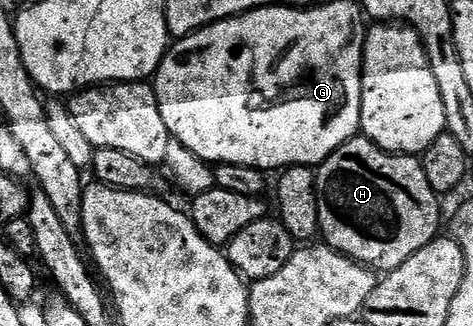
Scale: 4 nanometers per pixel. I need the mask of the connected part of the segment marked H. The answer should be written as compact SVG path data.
M355 137L340 145L336 153L329 155L317 168L316 174L318 225L325 246L349 259L355 259L363 267L378 273L389 273L404 265L412 253L424 249L424 245L439 238L438 222L442 219L438 212L440 196L432 189L432 185L428 185L421 158L395 155L393 151L380 149L371 139Z

